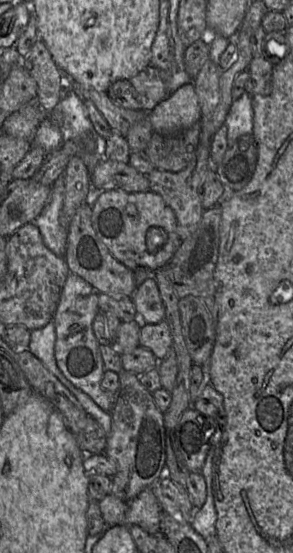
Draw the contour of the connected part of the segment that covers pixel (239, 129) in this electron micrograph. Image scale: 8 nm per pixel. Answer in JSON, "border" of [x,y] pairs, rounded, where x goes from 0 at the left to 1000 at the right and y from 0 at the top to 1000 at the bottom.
{"border":[[[833,166],[785,193],[765,221],[778,233],[782,264],[823,244],[857,242],[863,237],[860,175],[853,168]]]}

